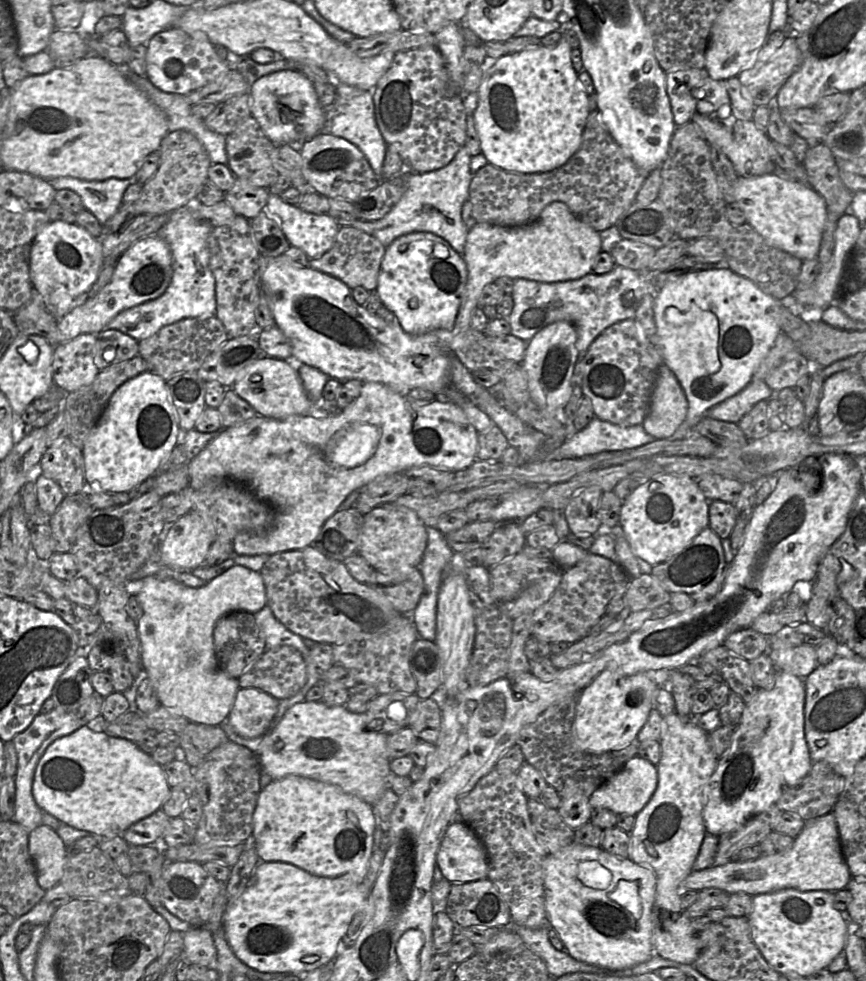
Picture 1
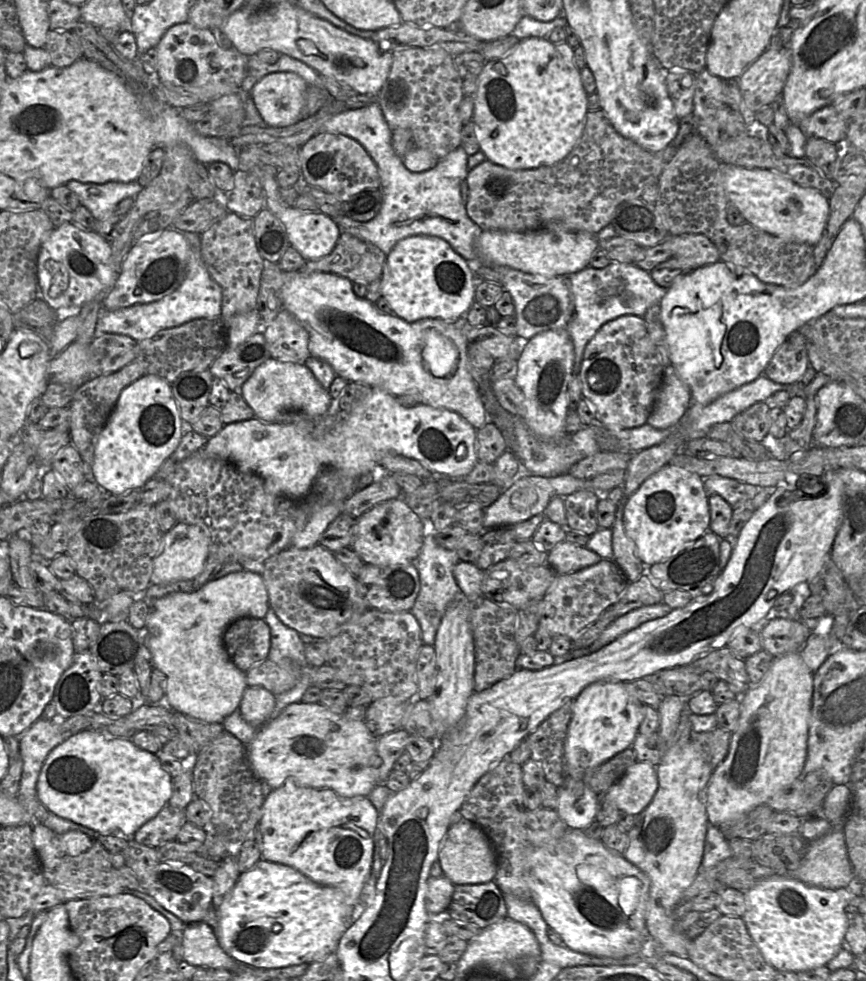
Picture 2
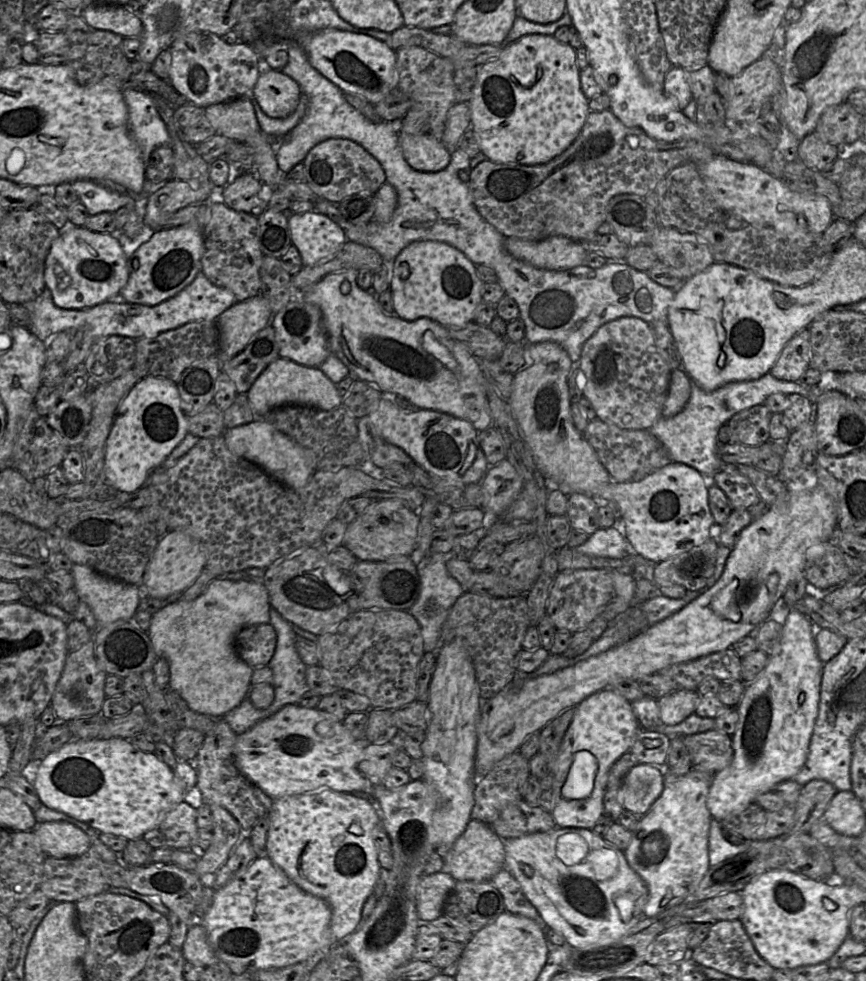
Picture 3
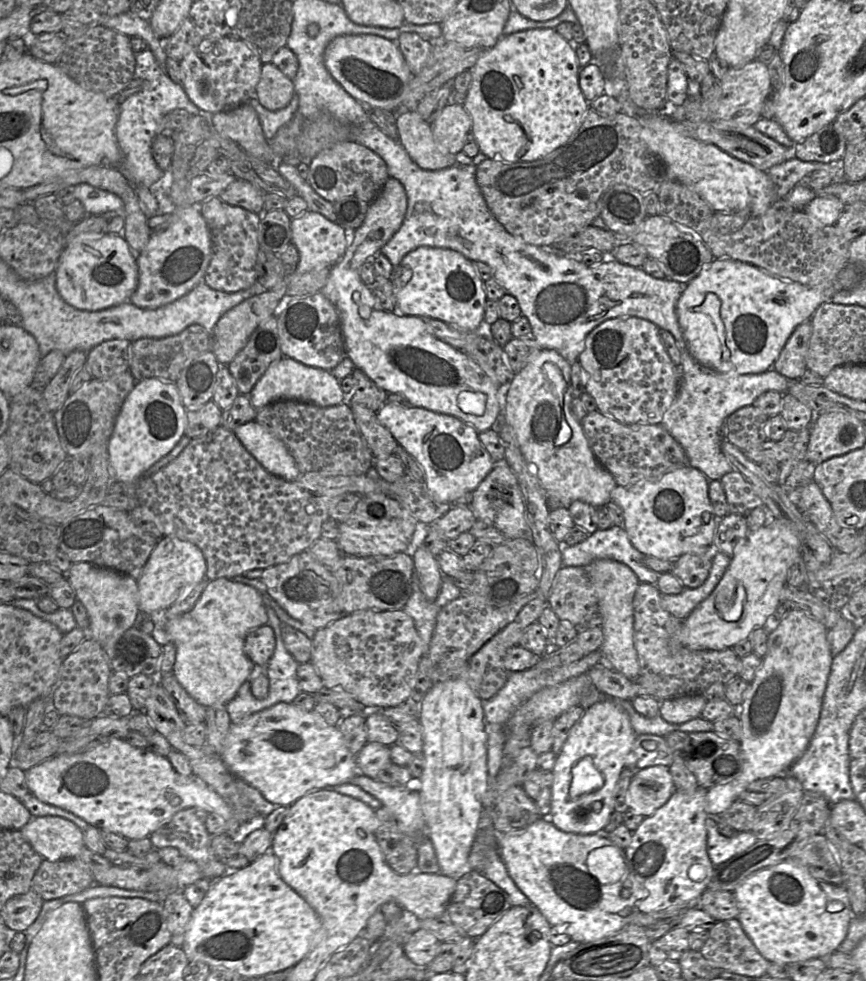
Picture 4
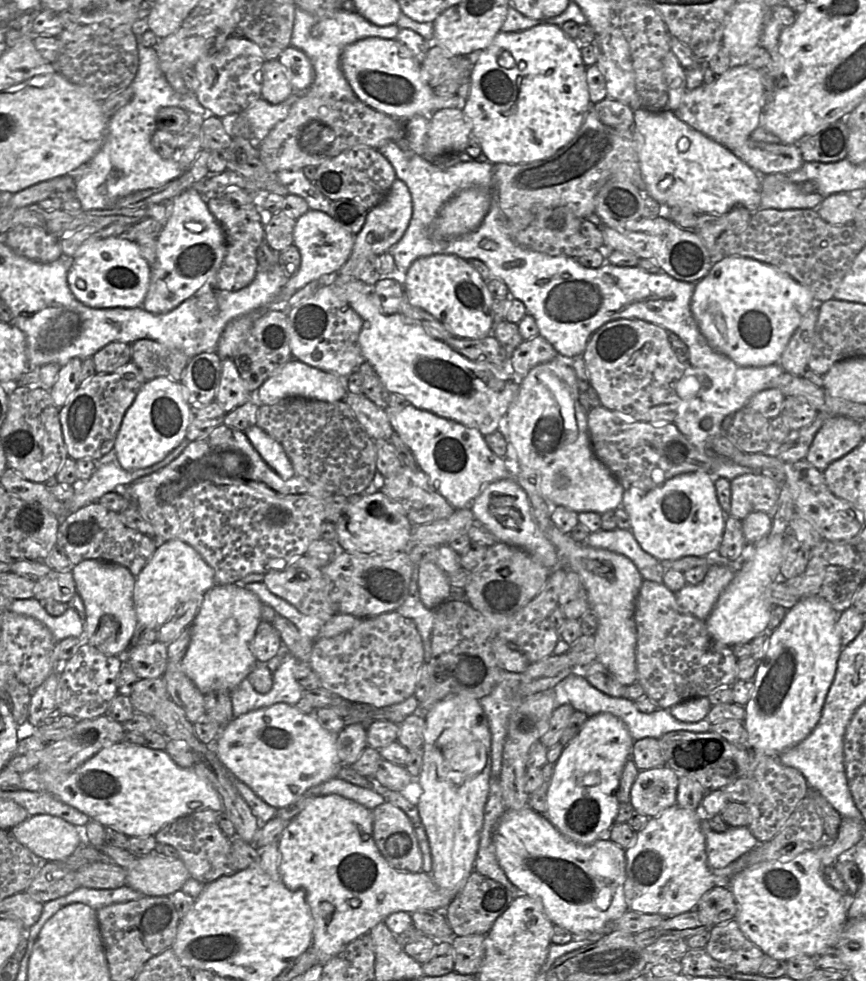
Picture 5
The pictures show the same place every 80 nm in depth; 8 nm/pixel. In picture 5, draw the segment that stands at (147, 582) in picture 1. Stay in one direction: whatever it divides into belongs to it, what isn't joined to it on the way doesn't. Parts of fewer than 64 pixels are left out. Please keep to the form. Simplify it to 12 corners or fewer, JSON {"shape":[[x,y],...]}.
{"shape":[[208,590],[180,664],[202,694],[232,692],[257,665],[259,597]]}

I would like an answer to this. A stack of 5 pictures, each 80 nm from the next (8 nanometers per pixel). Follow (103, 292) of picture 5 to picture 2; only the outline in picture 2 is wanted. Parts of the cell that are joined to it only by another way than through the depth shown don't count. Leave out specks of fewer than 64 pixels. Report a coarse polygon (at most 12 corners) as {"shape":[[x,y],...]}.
{"shape":[[55,227],[37,260],[39,296],[56,311],[112,289],[111,243]]}

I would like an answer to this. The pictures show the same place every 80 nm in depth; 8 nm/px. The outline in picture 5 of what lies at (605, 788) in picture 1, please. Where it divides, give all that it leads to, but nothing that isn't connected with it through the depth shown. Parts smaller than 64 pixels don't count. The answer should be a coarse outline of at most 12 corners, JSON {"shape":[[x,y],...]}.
{"shape":[[639,771],[630,803],[650,818],[676,805],[679,776]]}

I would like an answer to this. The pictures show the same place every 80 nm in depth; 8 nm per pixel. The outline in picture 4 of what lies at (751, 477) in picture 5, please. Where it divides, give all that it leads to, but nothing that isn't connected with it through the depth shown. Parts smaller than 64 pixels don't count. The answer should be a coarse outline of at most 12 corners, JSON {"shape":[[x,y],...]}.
{"shape":[[738,471],[720,479],[730,513],[747,515],[762,506]]}

